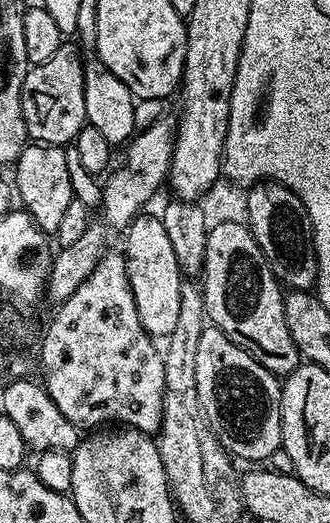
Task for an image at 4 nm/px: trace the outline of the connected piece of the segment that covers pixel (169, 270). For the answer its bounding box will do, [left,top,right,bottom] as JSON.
[122,212,184,338]

